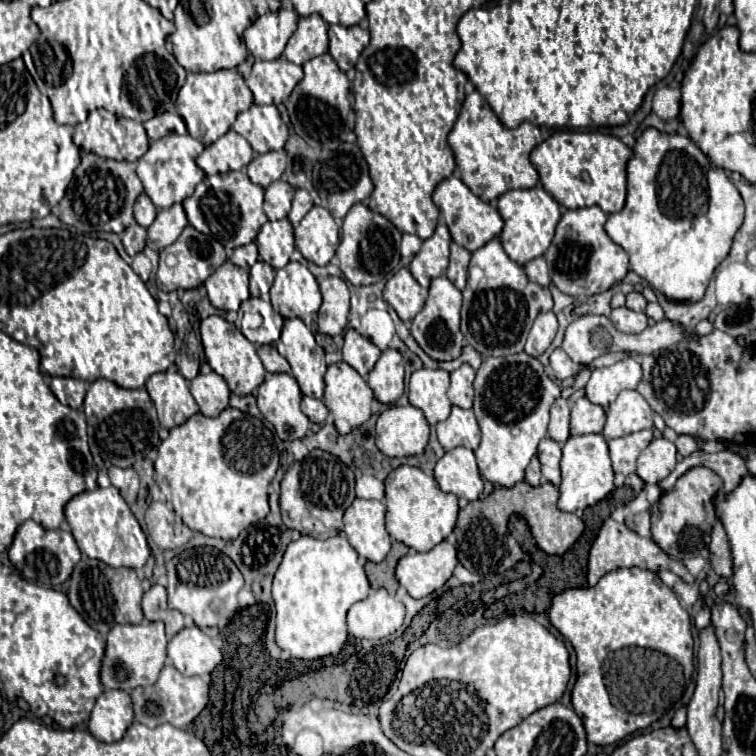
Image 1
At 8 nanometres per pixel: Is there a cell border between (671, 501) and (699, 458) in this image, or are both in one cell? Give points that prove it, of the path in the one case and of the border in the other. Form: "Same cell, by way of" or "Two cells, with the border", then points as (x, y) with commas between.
Two cells, with the border (664, 492), (671, 492), (678, 478), (686, 474), (688, 470), (696, 466), (705, 466), (716, 472), (723, 480), (722, 494)

